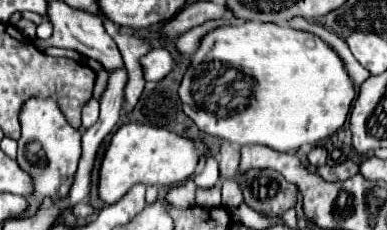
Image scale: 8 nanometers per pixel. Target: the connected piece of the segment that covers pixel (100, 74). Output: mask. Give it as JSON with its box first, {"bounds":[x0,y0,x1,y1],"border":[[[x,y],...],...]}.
{"bounds":[85,59,108,99],"border":[[[85,59],[85,63],[93,69],[96,73],[96,80],[93,88],[93,97],[95,99],[99,99],[99,95],[101,95],[101,91],[105,89],[107,85],[108,73],[101,67],[101,63],[97,63],[97,61],[93,61],[93,59]]]}

